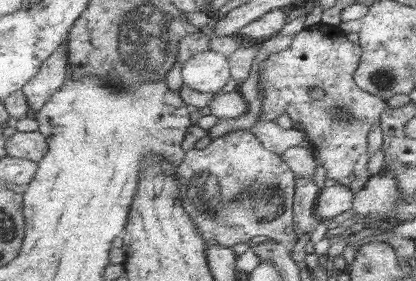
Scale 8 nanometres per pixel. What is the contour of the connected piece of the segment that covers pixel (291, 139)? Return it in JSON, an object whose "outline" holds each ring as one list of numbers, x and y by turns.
{"outline":[[262,112,257,116,257,121,250,131,261,140,265,148,281,157,291,148,299,147,305,139,305,133,300,129,295,127,290,130,283,129,281,125,277,125,273,121,263,120]]}

